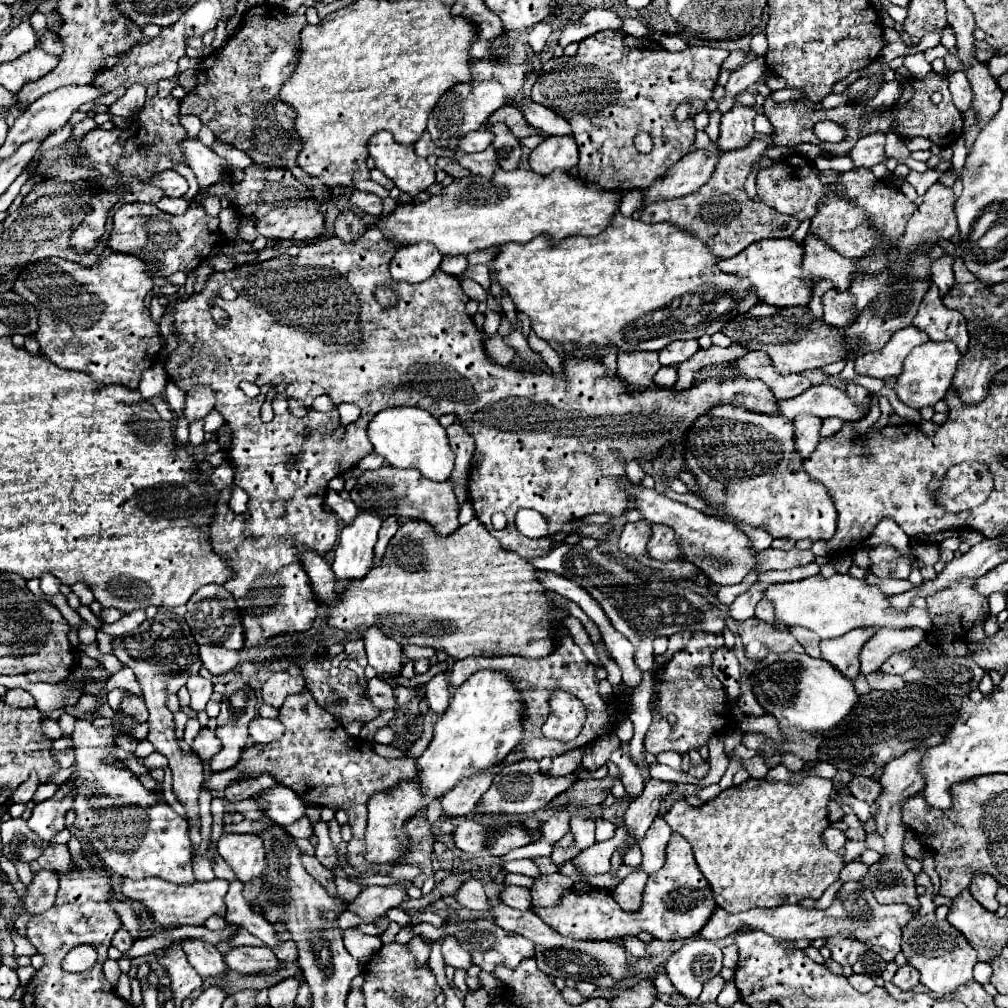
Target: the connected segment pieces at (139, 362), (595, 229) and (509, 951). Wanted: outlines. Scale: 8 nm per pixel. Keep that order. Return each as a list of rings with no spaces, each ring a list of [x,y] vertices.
[[[116,254],[102,258],[94,268],[82,268],[80,264],[46,258],[24,268],[20,278],[14,282],[14,290],[34,304],[40,312],[40,330],[34,334],[40,342],[40,352],[64,370],[86,372],[94,380],[104,384],[122,384],[136,390],[140,376],[146,368],[156,362],[156,356],[162,348],[158,322],[152,320],[144,298],[154,288],[154,280],[146,270],[146,264],[132,254]]]
[[[516,168],[510,172],[498,170],[492,178],[470,174],[454,180],[444,188],[442,196],[432,196],[422,204],[400,204],[394,214],[378,220],[378,228],[396,244],[434,242],[444,256],[456,256],[508,242],[526,244],[540,234],[550,236],[554,242],[574,234],[596,236],[612,222],[620,202],[622,192],[588,188],[586,182],[576,180],[566,170],[540,176]]]
[[[492,920],[470,922],[468,928],[454,934],[456,940],[472,956],[472,964],[492,972],[498,964],[516,968],[524,958],[534,956],[534,946],[528,938],[498,928]]]

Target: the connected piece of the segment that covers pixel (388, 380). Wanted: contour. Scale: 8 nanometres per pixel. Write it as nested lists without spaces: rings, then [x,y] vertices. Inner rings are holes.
[[[368,226],[366,236],[360,236],[360,240],[354,240],[352,244],[340,238],[316,240],[304,246],[296,258],[282,254],[260,264],[244,264],[228,272],[214,272],[200,294],[192,294],[186,302],[176,304],[174,326],[180,344],[172,352],[166,372],[182,390],[190,390],[198,384],[208,384],[216,390],[216,410],[220,410],[226,424],[232,428],[232,448],[228,450],[228,456],[236,472],[234,484],[250,496],[246,512],[234,514],[228,506],[232,488],[224,488],[218,498],[216,520],[210,524],[214,550],[234,568],[234,578],[230,578],[224,588],[234,596],[240,608],[246,648],[262,646],[268,638],[278,634],[310,630],[318,612],[318,598],[314,596],[308,574],[300,564],[300,552],[314,550],[324,556],[336,546],[340,526],[336,516],[324,510],[324,494],[334,476],[348,472],[364,456],[372,454],[366,424],[376,412],[398,406],[420,406],[438,418],[442,414],[456,414],[462,426],[472,428],[475,451],[468,482],[470,502],[488,532],[498,538],[504,548],[528,560],[548,554],[548,548],[552,550],[554,546],[554,540],[550,538],[560,534],[568,520],[584,518],[588,514],[608,514],[612,518],[622,516],[630,504],[628,494],[618,486],[620,478],[626,476],[624,464],[630,460],[644,464],[662,452],[672,450],[708,408],[716,404],[732,404],[760,414],[778,414],[778,400],[772,396],[768,384],[762,380],[748,380],[748,376],[712,376],[678,394],[672,388],[660,388],[656,384],[630,392],[622,378],[608,374],[600,356],[564,356],[564,374],[524,370],[516,364],[496,364],[488,358],[482,336],[466,314],[468,296],[462,292],[460,282],[442,270],[436,270],[420,284],[394,282],[388,272],[394,254],[396,248],[384,240],[384,234],[376,226]],[[224,284],[232,284],[238,290],[236,300],[228,302],[218,296],[218,288]],[[380,284],[388,284],[400,294],[400,302],[394,308],[382,308],[376,302],[374,286]],[[214,306],[228,312],[226,326],[214,322],[210,314]],[[242,380],[256,384],[260,394],[246,398],[238,388]],[[270,388],[276,388],[272,398],[274,420],[264,424],[260,420],[260,406],[268,398]],[[320,394],[330,396],[334,406],[352,402],[362,408],[362,418],[344,426],[342,440],[334,438],[334,430],[340,426],[338,410],[334,408],[326,414],[312,410],[312,402]],[[288,398],[302,400],[310,408],[308,416],[294,418],[288,412]],[[304,430],[310,430],[308,438],[302,436]],[[294,456],[298,456],[298,462],[288,470],[284,462]],[[518,508],[538,510],[548,520],[548,536],[532,540],[520,534],[514,524]],[[494,512],[506,514],[508,524],[504,530],[492,528],[490,518]]]

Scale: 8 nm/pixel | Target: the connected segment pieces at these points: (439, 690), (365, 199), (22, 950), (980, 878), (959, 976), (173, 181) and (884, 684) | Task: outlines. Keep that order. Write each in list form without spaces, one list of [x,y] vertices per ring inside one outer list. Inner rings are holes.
[[[440,672],[426,684],[426,698],[428,698],[432,712],[436,712],[438,718],[444,716],[450,704],[450,684],[448,684],[446,674]]]
[[[354,190],[352,196],[350,196],[350,202],[356,208],[360,208],[362,212],[366,212],[366,214],[372,214],[372,216],[380,216],[382,214],[382,198],[378,198],[376,194]]]
[[[14,928],[10,930],[11,938],[15,944],[15,955],[16,956],[33,956],[37,953],[36,948],[30,944],[30,941],[26,936],[20,936]]]
[[[976,874],[968,886],[970,894],[990,912],[996,912],[998,910],[998,900],[996,900],[996,890],[998,890],[998,882],[988,876],[988,874]]]
[[[920,896],[920,904],[922,908],[918,916],[904,926],[902,952],[908,958],[908,964],[920,972],[920,984],[930,988],[934,994],[944,996],[972,980],[972,968],[978,962],[976,950],[946,920],[936,920],[936,914],[934,914],[936,908],[930,898]]]
[[[166,170],[166,172],[156,174],[150,180],[150,184],[162,188],[166,196],[184,196],[184,192],[188,190],[188,180],[174,170]]]
[[[872,672],[866,676],[866,680],[872,690],[896,690],[896,688],[904,686],[904,680],[900,676],[882,674],[882,672]]]

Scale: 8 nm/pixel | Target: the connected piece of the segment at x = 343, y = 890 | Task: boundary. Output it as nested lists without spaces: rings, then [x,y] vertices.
[[[336,878],[336,896],[340,896],[342,900],[346,900],[346,902],[356,900],[360,890],[362,890],[362,886],[358,886],[356,882],[346,880],[346,878]]]

